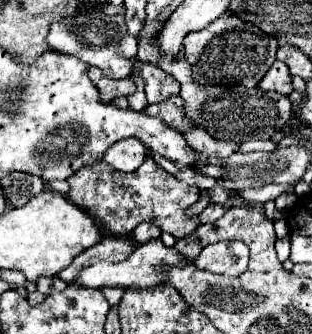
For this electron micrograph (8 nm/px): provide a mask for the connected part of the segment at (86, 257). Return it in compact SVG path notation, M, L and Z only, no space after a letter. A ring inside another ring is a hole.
M107 235L97 245L85 249L83 253L79 253L73 259L73 263L69 267L65 267L63 271L59 271L57 275L65 283L73 283L81 269L85 269L93 263L99 263L99 261L123 261L133 249L135 249L135 245L129 237L109 237Z

